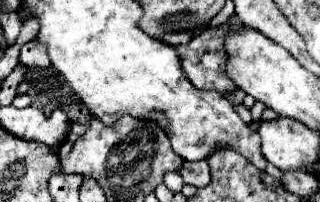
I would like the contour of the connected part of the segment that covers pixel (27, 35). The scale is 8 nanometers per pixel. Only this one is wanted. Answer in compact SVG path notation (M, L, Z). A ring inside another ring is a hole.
M30 19L30 21L22 27L22 31L20 31L20 35L18 35L18 45L30 41L30 39L36 35L36 31L38 31L38 23L36 23L34 19Z

